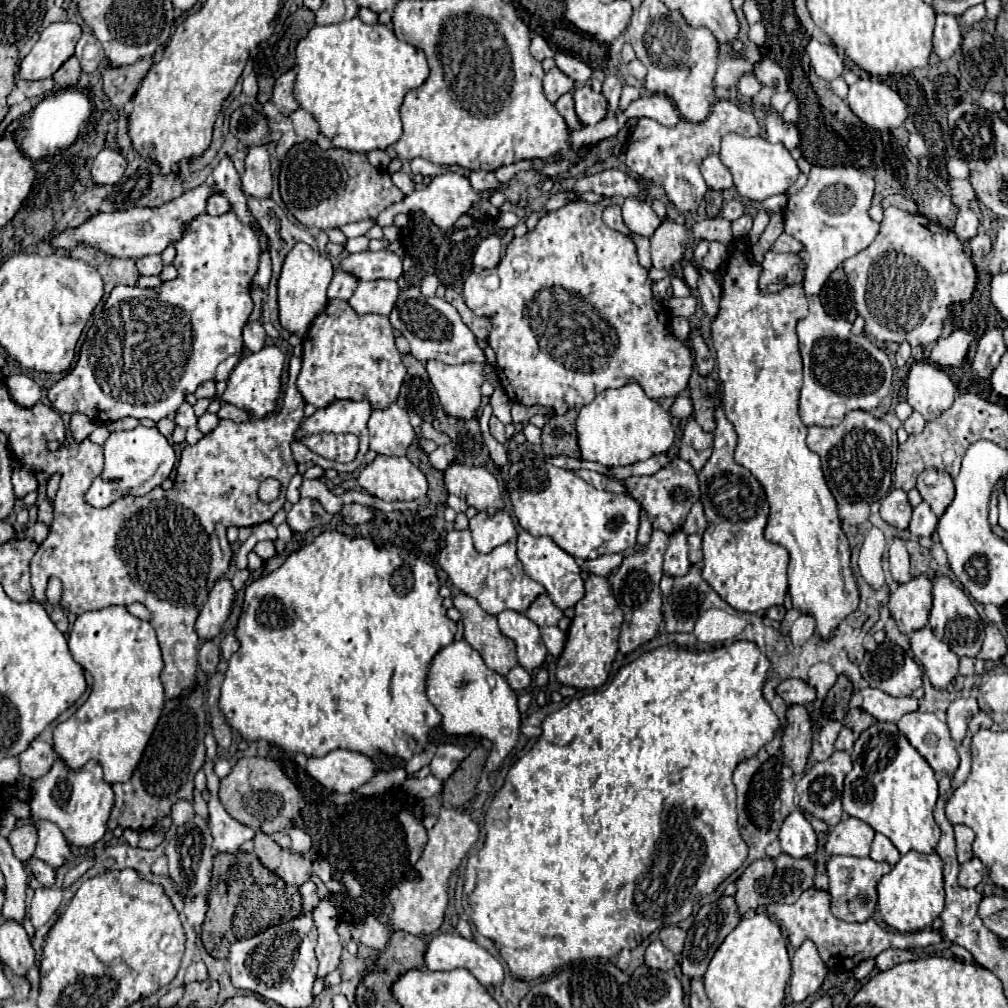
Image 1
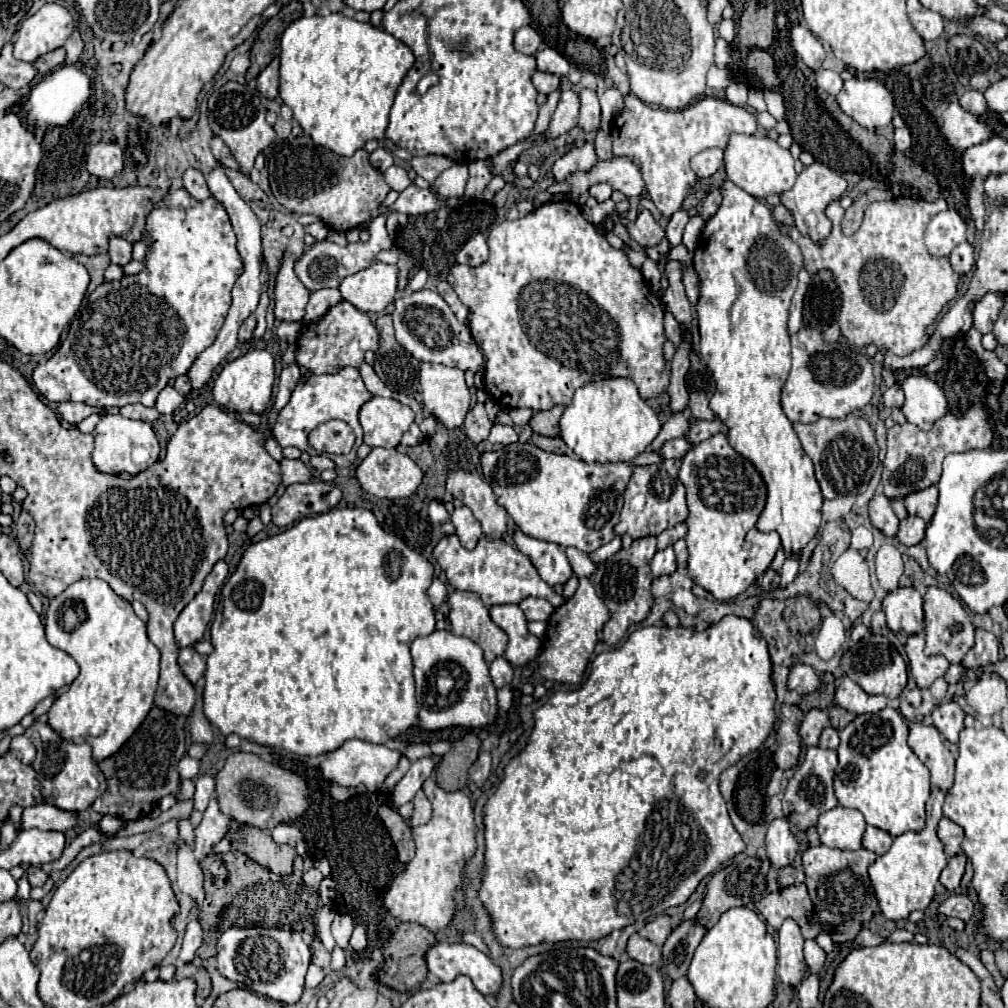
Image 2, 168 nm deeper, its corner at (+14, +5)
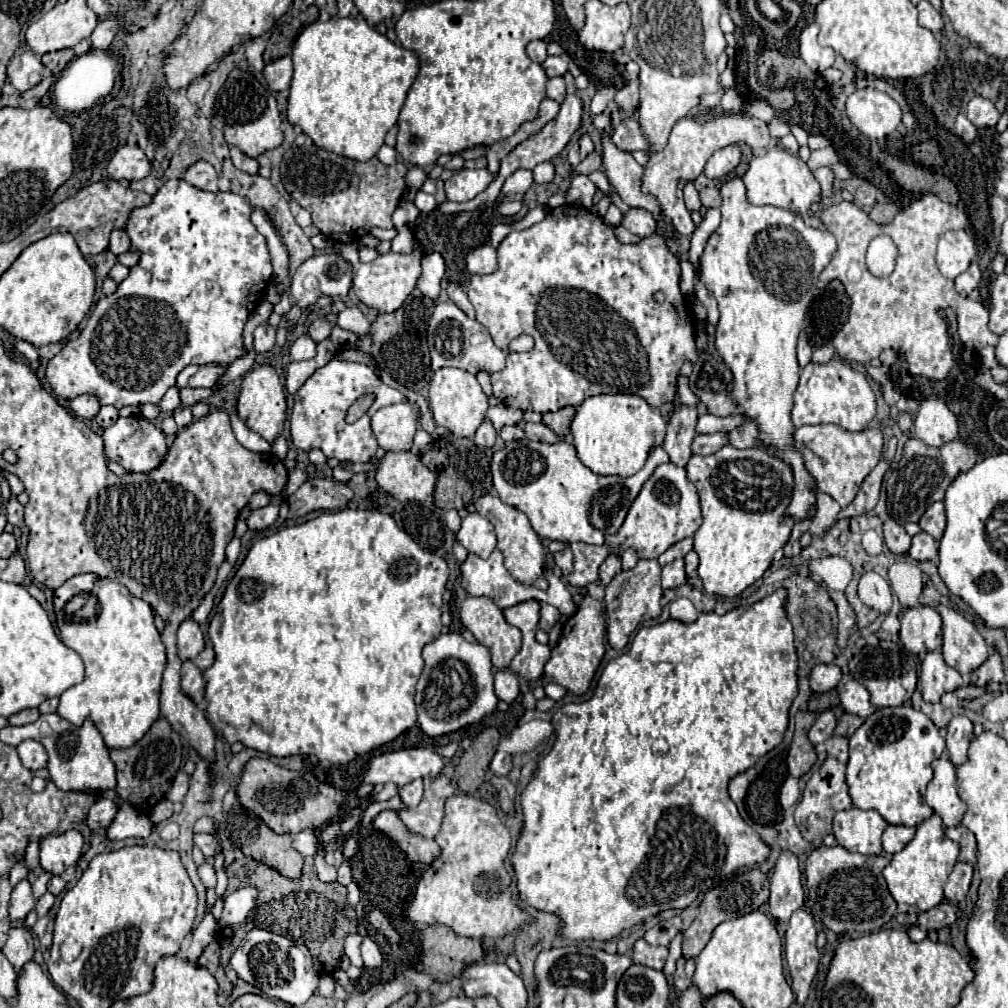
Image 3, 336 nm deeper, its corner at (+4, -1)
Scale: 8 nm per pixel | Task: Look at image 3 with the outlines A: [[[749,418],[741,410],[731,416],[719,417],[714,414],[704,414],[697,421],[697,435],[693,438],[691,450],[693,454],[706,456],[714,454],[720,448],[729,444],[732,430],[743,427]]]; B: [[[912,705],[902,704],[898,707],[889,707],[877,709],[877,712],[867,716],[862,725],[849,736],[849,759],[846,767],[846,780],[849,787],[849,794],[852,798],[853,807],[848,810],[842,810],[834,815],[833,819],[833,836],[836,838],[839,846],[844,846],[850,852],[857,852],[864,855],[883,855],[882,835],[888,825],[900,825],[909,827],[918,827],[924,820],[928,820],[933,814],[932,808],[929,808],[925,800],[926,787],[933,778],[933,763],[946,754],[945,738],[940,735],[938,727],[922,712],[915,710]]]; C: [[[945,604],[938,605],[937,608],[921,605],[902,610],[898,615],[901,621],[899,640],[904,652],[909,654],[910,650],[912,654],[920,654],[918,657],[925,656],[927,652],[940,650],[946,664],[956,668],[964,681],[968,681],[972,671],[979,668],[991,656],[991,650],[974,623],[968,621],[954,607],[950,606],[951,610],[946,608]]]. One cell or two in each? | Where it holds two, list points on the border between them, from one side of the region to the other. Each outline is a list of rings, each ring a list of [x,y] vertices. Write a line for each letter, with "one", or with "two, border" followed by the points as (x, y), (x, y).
A: two, border (697, 433), (716, 431), (727, 431), (729, 433)
B: two, border (853, 807), (874, 809), (888, 824)
C: two, border (936, 608), (935, 610), (941, 620), (942, 642), (940, 649)

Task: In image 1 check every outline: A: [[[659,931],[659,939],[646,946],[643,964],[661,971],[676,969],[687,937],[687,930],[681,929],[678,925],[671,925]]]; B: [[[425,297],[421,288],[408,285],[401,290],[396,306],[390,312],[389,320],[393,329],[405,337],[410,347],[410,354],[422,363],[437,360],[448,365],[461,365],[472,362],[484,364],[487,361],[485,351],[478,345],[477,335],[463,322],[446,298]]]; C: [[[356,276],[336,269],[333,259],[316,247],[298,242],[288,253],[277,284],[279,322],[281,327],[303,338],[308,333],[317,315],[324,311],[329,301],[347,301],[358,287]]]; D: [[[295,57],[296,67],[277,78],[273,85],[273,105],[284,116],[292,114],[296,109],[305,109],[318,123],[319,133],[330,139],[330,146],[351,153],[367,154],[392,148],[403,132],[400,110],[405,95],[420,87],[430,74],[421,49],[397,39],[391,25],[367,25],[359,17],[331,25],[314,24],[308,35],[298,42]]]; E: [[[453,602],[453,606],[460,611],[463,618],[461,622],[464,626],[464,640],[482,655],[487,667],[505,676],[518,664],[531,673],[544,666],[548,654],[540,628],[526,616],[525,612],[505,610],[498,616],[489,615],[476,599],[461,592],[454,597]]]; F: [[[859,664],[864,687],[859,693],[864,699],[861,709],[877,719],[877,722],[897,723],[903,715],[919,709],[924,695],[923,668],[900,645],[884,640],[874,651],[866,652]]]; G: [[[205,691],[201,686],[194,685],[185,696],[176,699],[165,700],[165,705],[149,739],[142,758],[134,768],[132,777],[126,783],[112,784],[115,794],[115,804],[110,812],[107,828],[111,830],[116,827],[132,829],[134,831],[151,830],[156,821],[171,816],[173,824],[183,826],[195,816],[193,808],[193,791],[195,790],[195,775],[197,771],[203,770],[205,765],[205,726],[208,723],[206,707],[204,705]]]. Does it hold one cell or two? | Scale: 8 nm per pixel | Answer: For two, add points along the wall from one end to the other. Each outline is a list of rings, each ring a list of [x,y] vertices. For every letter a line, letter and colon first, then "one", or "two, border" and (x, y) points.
A: two, border (658, 940), (668, 948), (678, 957)
B: one
C: two, border (336, 269), (326, 289), (328, 301)
D: two, border (296, 67), (292, 91), (299, 107)
E: two, border (497, 616), (496, 621), (499, 630), (514, 643), (516, 660), (519, 663)
F: two, border (864, 685), (879, 688), (892, 696), (913, 696), (919, 700)
G: two, border (192, 804), (187, 800), (178, 800), (171, 807), (170, 815)

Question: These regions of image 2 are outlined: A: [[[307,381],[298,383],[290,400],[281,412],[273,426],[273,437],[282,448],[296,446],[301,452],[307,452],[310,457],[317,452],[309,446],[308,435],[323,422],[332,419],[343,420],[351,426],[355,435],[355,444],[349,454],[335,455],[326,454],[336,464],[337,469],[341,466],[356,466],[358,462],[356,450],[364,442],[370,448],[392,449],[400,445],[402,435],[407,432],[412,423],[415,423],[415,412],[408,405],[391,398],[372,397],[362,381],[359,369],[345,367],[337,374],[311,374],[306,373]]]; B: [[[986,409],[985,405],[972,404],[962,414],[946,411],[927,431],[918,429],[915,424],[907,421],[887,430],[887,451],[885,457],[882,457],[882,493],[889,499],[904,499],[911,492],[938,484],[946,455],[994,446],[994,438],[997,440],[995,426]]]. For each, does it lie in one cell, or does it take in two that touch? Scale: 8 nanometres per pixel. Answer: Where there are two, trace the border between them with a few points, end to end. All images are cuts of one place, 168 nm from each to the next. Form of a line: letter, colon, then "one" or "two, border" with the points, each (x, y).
A: two, border (372, 397), (358, 411), (358, 422), (362, 430), (363, 441)
B: one

